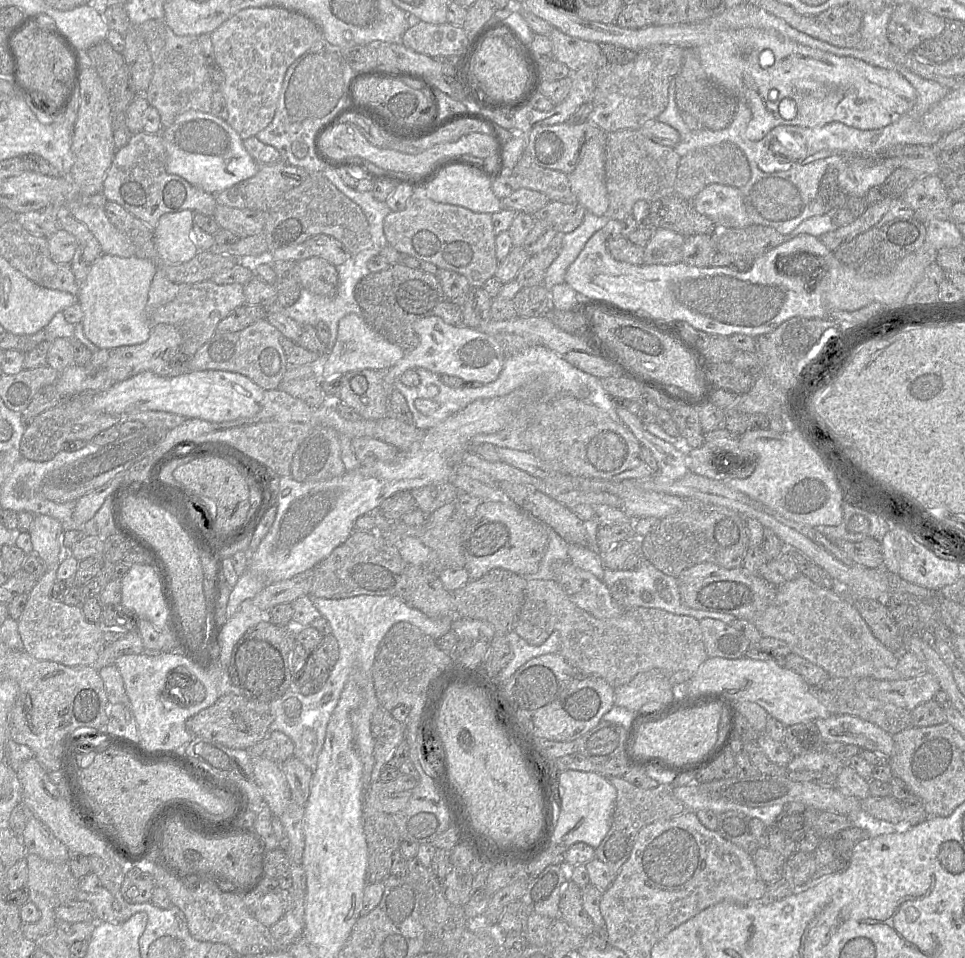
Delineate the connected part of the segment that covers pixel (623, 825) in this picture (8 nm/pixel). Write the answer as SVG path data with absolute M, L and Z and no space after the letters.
M607 777L617 790L616 807L612 825L605 838L595 849L595 857L605 863L615 878L627 861L639 831L658 820L668 820L686 811L685 804L673 794L671 784L659 784L655 788L642 789L627 782L623 777Z

